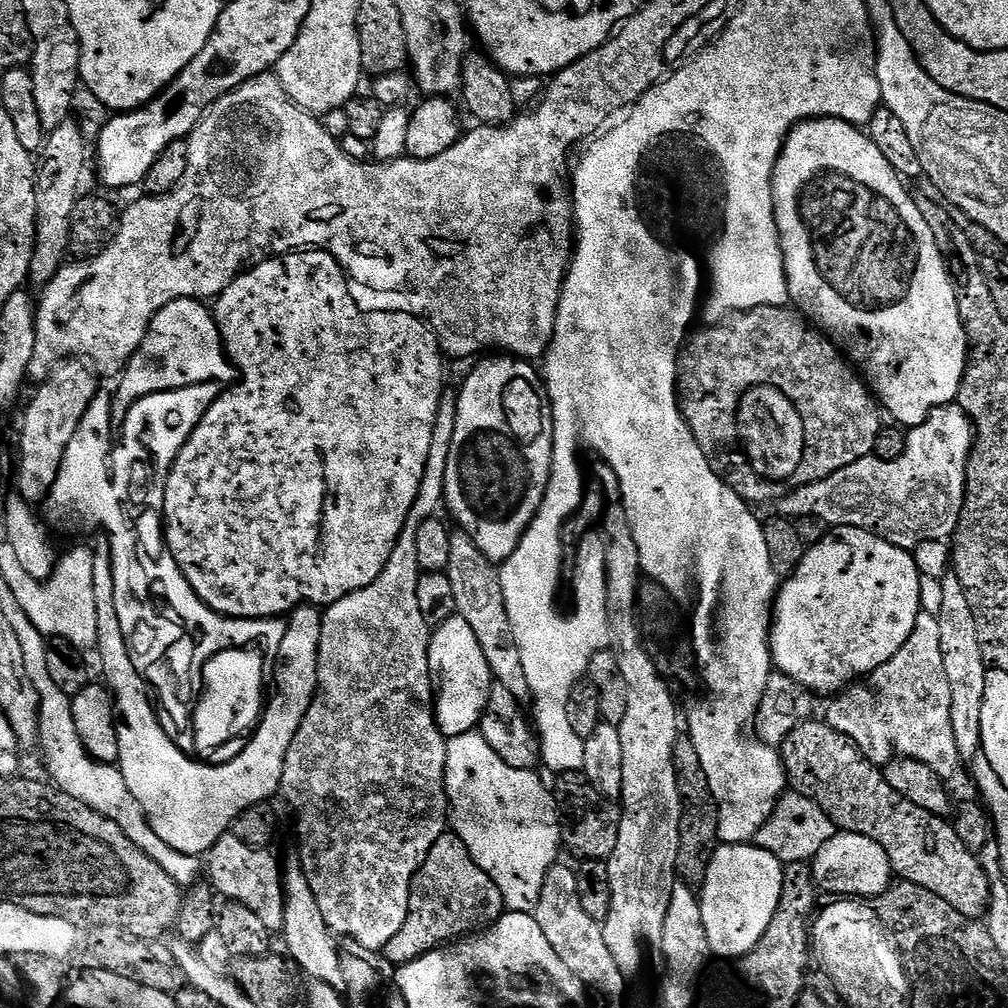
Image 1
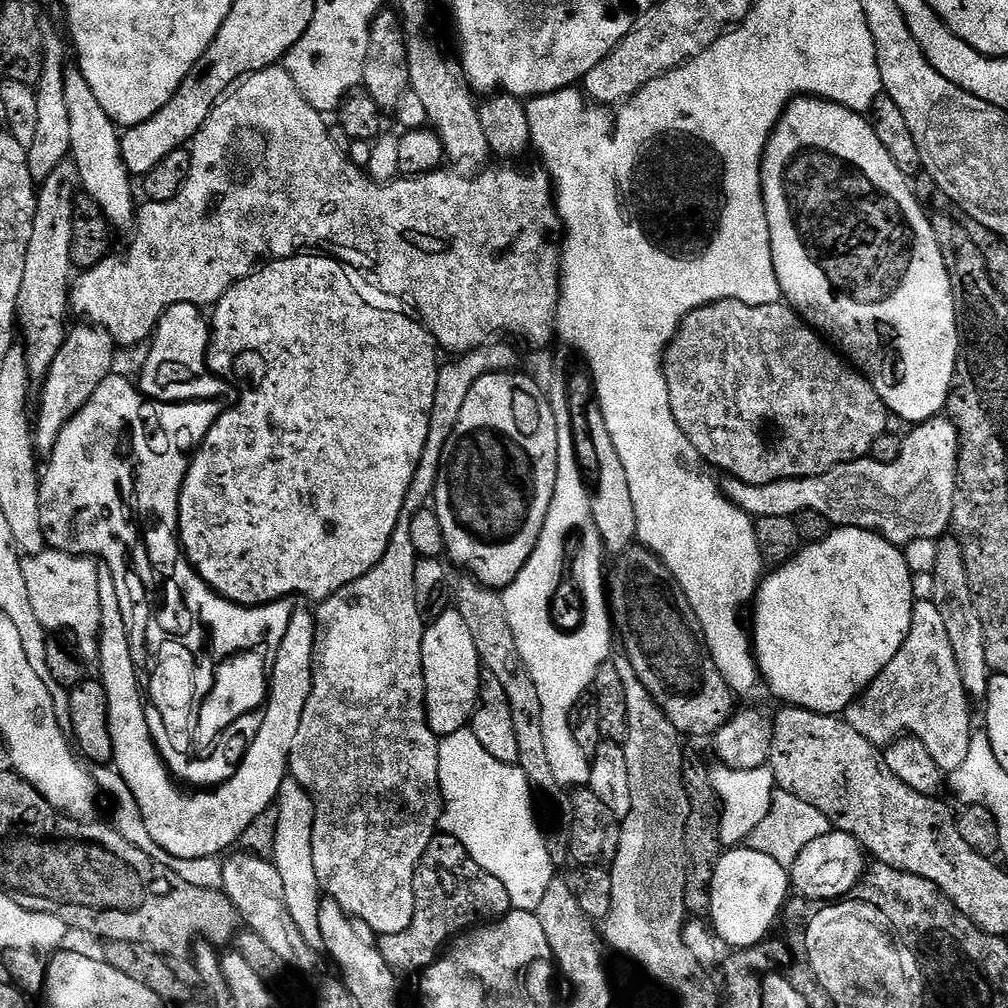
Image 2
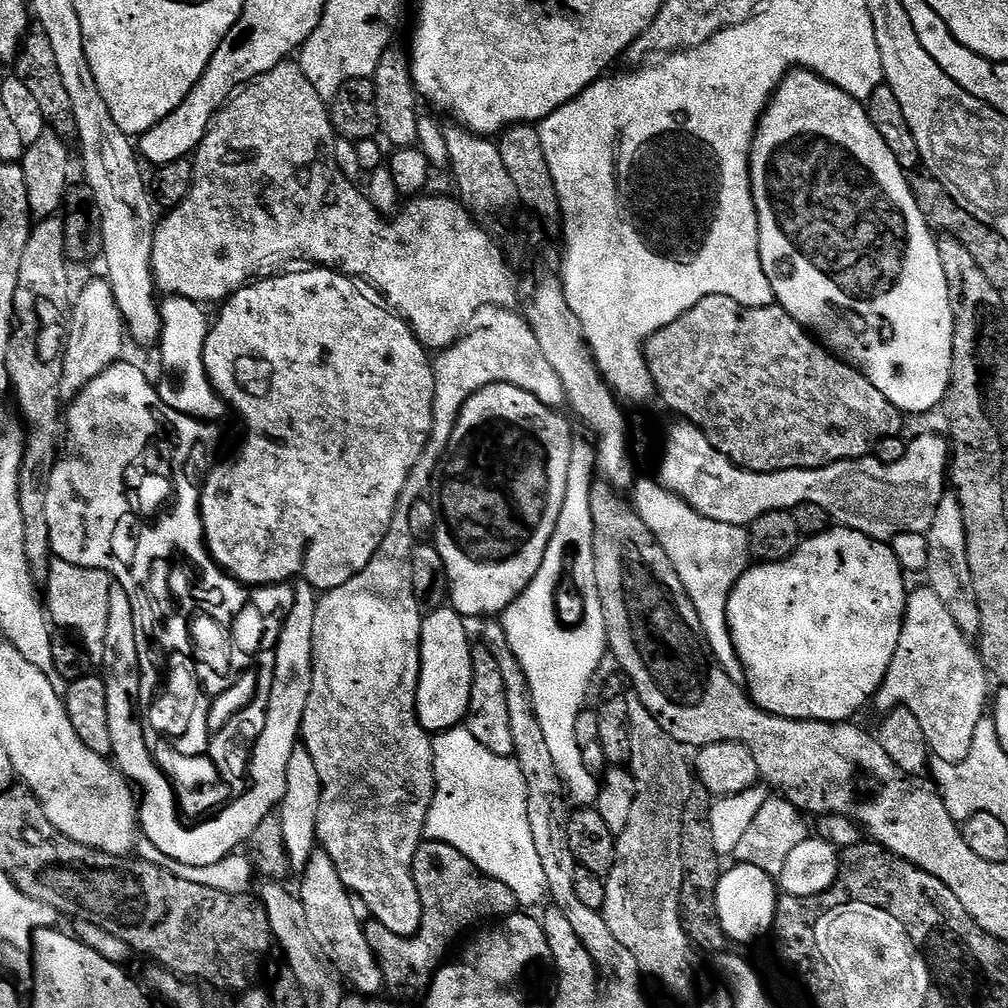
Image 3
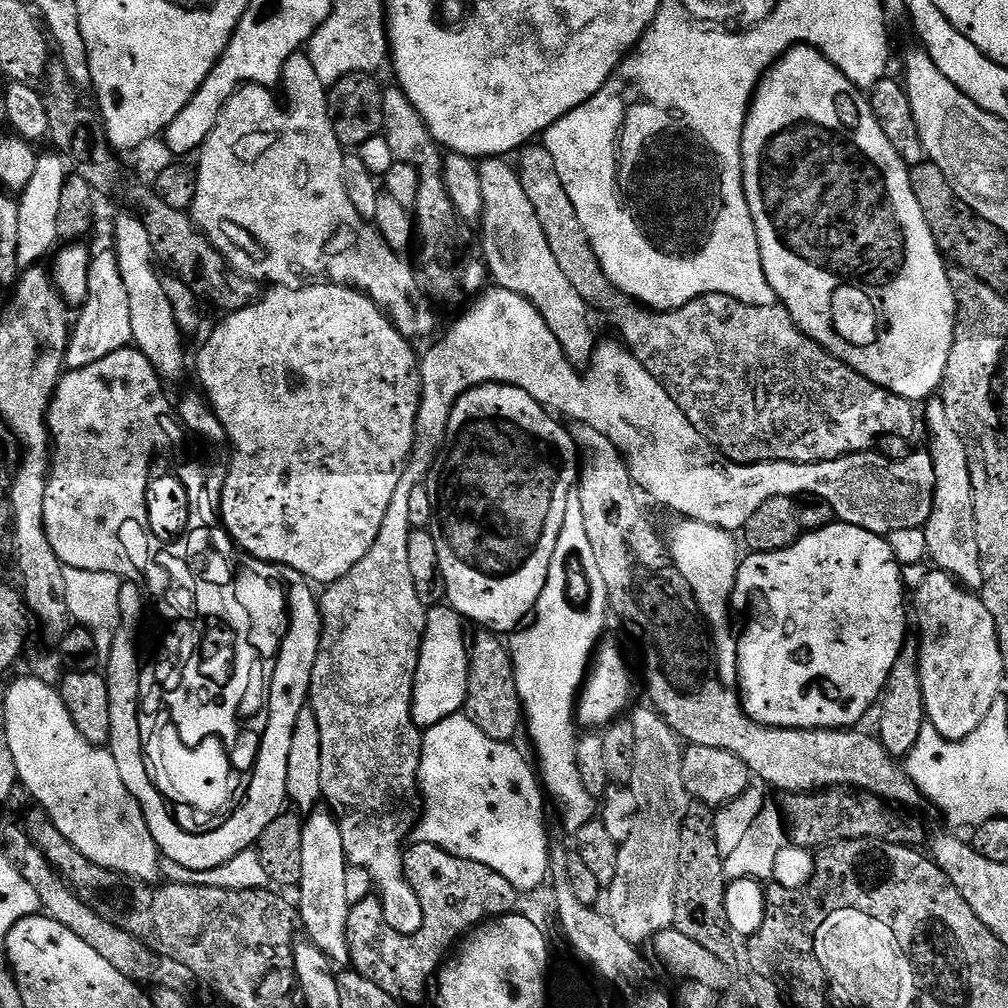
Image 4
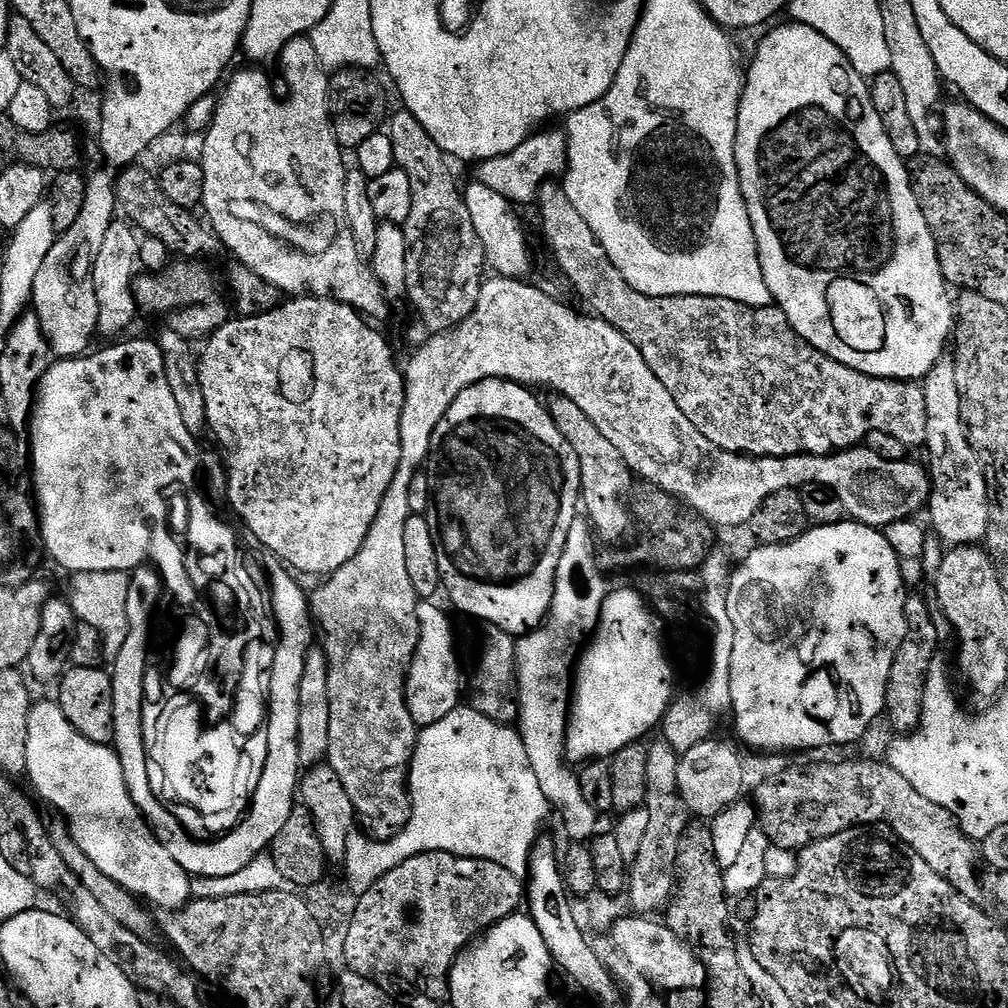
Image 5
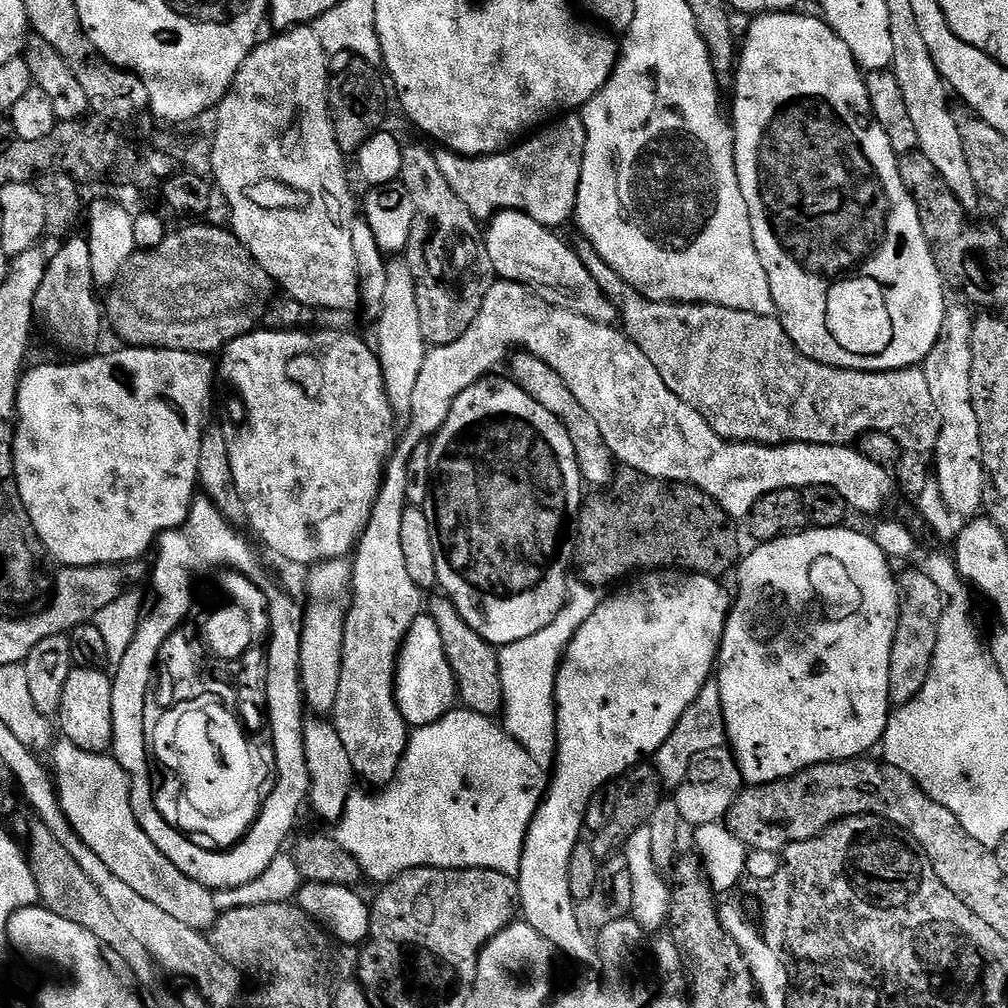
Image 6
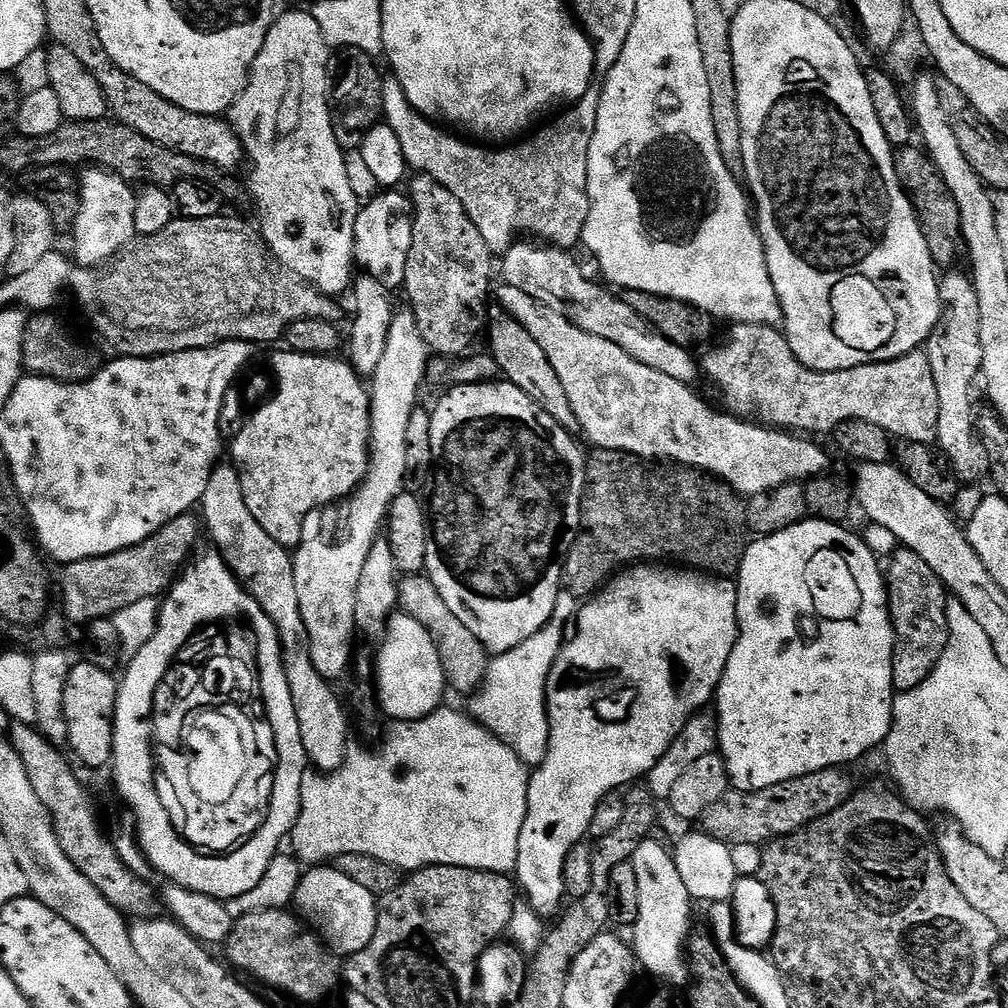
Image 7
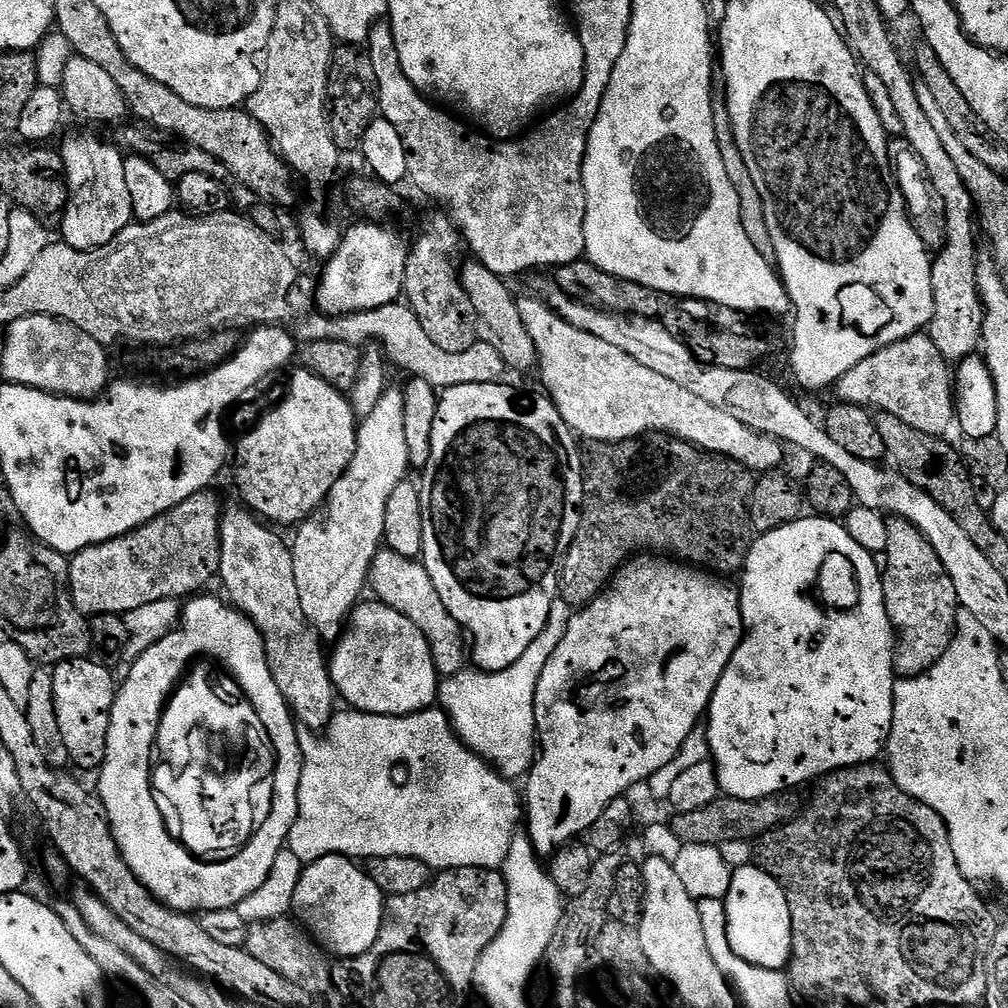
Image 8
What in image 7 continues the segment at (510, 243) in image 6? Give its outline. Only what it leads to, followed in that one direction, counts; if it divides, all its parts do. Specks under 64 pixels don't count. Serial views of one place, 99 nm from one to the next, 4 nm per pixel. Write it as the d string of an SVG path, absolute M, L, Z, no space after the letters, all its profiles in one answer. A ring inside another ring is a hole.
M530 240L517 241L508 248L501 259L503 260L503 283L509 288L514 288L530 295L530 298L534 298L535 301L542 302L544 306L554 310L556 314L561 314L562 317L566 318L572 325L577 326L578 329L594 335L594 338L606 338L606 342L614 342L614 346L622 346L622 350L626 350L626 354L630 354L630 358L642 362L642 366L650 366L650 370L658 370L658 374L667 374L670 378L675 378L677 382L682 382L689 386L695 385L696 372L698 376L697 357L695 360L692 357L693 353L689 349L670 342L664 335L657 332L637 312L630 310L630 306L626 306L624 299L617 295L611 287L605 286L603 283L600 283L601 285L596 284L586 278L583 270L571 256L572 254L569 251L557 248L555 245L537 244Z

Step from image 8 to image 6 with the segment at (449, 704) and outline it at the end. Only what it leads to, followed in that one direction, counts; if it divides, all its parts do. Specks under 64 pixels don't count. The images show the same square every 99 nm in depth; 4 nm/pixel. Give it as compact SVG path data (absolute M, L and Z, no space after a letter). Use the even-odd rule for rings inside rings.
M579 578L573 579L568 585L564 607L546 630L538 630L538 634L530 634L522 642L503 645L498 652L504 695L502 727L545 770L556 762L556 675L560 661L582 622L594 614L597 603L597 589Z

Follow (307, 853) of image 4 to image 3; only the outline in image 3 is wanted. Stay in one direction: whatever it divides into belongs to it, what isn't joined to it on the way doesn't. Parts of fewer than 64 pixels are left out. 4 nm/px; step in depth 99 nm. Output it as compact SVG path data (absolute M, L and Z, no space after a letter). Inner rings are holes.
M323 850L312 853L306 867L302 870L304 876L300 880L298 895L302 906L306 910L306 919L310 921L310 931L314 939L322 945L322 950L334 962L334 966L340 972L340 976L349 985L352 984L357 993L369 998L376 998L385 991L382 970L370 950L370 942L366 942L364 924L358 918L354 918L354 909L350 906L352 893L338 878L338 870L334 862Z

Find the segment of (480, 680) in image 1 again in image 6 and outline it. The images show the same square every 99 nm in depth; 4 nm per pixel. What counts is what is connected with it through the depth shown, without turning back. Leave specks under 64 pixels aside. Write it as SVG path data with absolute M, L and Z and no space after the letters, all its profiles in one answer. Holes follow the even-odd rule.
M421 614L410 626L396 662L396 705L400 707L404 721L417 729L433 724L453 711L457 700L456 675L450 670L450 662L442 646L442 634L438 634L438 626L432 616Z

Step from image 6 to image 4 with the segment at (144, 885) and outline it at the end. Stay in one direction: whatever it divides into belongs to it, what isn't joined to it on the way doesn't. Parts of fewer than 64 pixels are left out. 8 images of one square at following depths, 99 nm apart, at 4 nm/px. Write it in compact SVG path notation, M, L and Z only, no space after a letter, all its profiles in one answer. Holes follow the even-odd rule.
M27 674L6 688L6 742L14 758L16 775L25 788L42 807L48 811L47 819L73 844L86 854L90 862L106 866L115 872L142 880L152 886L161 879L160 862L162 853L150 834L150 826L138 806L138 802L126 790L118 766L107 747L91 744L78 734L70 710L62 702L59 691L49 681L40 680L35 674Z

